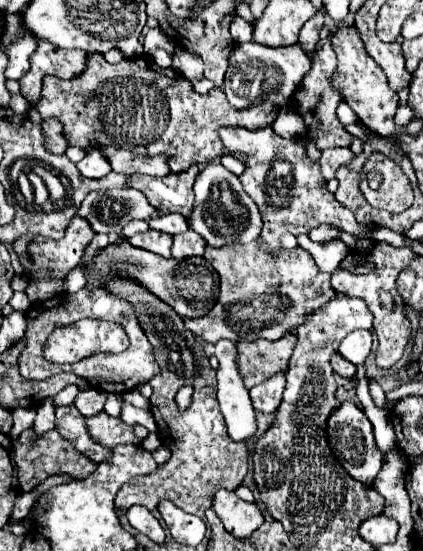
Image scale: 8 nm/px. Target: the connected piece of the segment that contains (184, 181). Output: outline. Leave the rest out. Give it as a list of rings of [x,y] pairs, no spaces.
[[[190,166],[188,170],[180,174],[170,174],[166,178],[154,178],[154,176],[128,176],[126,186],[136,188],[148,196],[150,204],[158,208],[158,212],[178,212],[184,218],[190,218],[190,212],[194,210],[194,192],[192,184],[198,176],[198,166]]]

